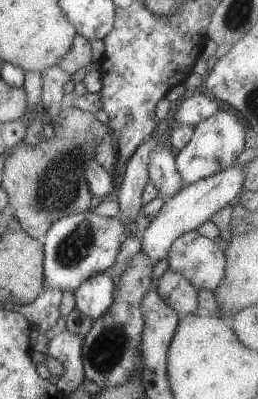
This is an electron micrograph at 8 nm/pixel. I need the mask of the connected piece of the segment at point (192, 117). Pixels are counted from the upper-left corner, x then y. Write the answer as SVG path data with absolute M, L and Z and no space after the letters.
M201 90L187 97L179 106L172 109L170 122L172 124L187 124L195 127L219 109L219 102L211 96L202 95Z

